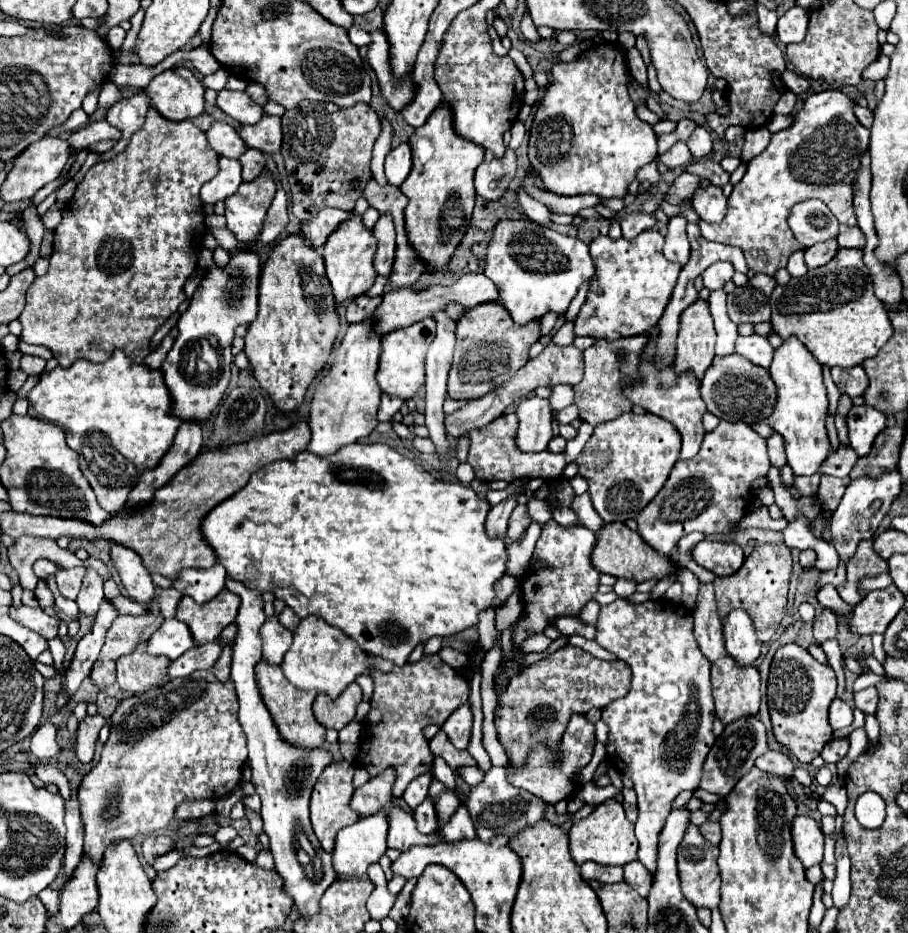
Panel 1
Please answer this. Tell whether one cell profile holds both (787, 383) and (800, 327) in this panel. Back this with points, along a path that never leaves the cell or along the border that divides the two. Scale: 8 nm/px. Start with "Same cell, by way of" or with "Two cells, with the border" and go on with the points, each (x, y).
Two cells, with the border (783, 341), (787, 341), (790, 337), (797, 337), (805, 345), (805, 348), (820, 362), (820, 365), (823, 366)

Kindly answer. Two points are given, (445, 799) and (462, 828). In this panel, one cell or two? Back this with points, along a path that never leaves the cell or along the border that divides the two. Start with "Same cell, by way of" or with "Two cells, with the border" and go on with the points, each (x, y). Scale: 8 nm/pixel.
Two cells, with the border (441, 826), (444, 826), (450, 820), (450, 817), (452, 817), (452, 815), (458, 810), (458, 807), (460, 807), (462, 803)

